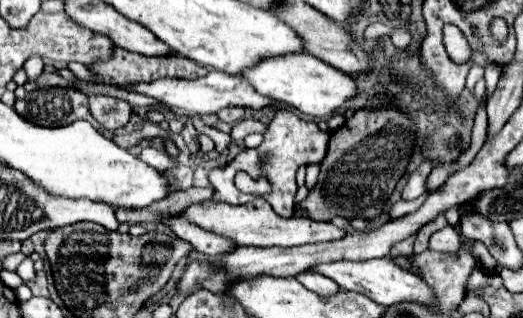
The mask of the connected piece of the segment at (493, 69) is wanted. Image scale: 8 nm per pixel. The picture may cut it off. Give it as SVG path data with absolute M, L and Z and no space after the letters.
M488 64L484 70L486 70L486 74L484 74L484 78L486 78L486 98L488 98L492 94L492 90L496 88L496 82L498 82L498 78L502 74L502 66Z

